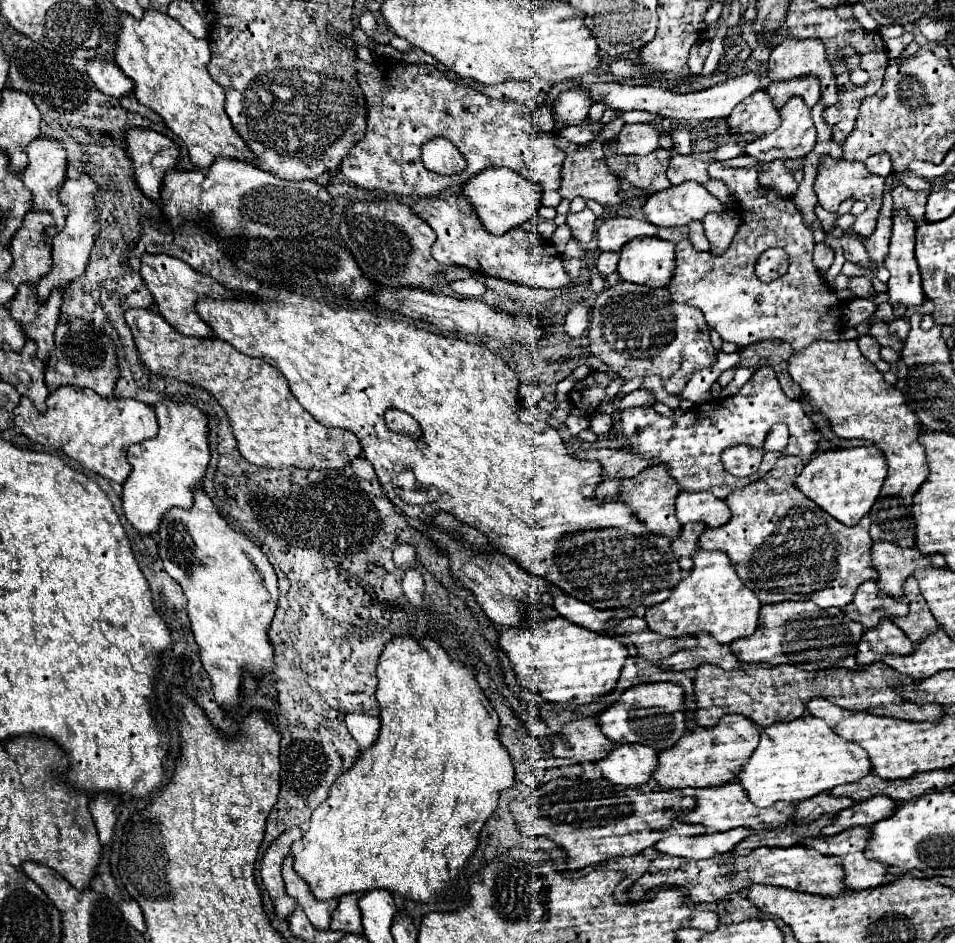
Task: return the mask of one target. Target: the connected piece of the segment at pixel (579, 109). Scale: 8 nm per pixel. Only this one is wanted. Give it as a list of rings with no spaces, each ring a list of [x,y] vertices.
[[[577,85],[569,91],[559,93],[559,97],[553,103],[553,117],[565,125],[581,125],[591,109],[593,103],[589,103],[589,95],[585,91],[577,91]]]

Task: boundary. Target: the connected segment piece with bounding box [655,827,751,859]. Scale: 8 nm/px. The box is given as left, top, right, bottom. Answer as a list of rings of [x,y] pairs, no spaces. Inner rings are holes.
[[[737,827],[733,831],[725,833],[713,833],[713,835],[701,835],[701,837],[679,837],[671,835],[667,839],[661,839],[655,849],[665,855],[677,855],[687,859],[709,859],[721,853],[729,853],[735,849],[737,843],[747,839],[751,835],[749,829]]]

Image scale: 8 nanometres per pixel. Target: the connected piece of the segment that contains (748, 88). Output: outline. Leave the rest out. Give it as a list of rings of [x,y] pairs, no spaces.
[[[747,73],[741,77],[733,77],[727,79],[715,87],[709,87],[705,91],[697,91],[697,93],[673,93],[661,87],[653,87],[653,85],[621,85],[621,83],[591,83],[591,85],[581,85],[589,91],[591,99],[595,103],[605,103],[607,107],[615,109],[615,111],[631,111],[631,109],[639,109],[639,111],[649,111],[649,113],[657,113],[661,117],[671,117],[671,119],[727,119],[729,113],[733,111],[733,107],[747,99],[749,95],[753,95],[759,89],[759,77],[755,73]]]

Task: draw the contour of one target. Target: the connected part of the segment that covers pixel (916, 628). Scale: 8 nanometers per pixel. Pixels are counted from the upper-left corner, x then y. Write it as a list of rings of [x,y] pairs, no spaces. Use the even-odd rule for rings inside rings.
[[[911,597],[911,611],[905,619],[893,619],[893,623],[897,623],[897,627],[901,627],[901,631],[905,631],[905,635],[919,645],[927,635],[931,635],[933,631],[939,629],[937,621],[933,619],[927,603],[921,597]]]

